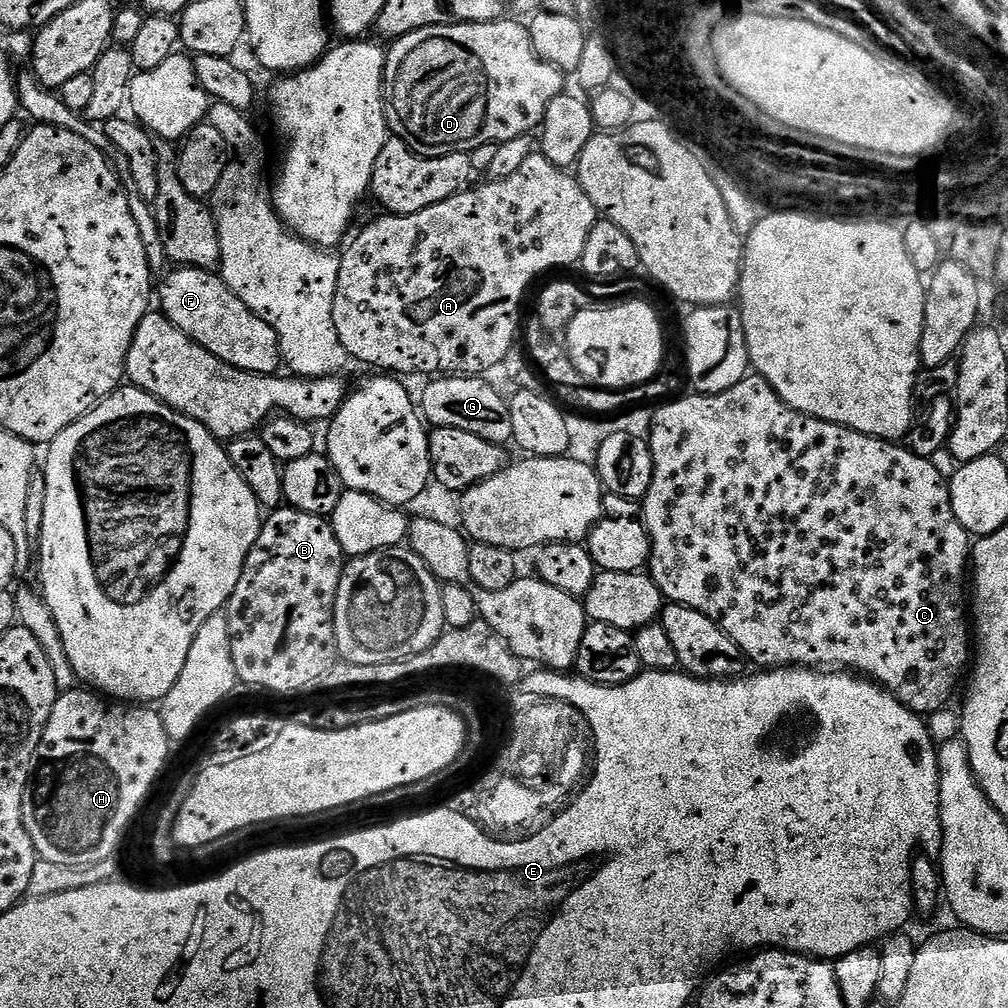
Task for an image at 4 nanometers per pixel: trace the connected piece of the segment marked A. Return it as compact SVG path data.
M533 154L530 158L526 158L526 162L522 162L522 167L518 170L518 174L510 174L510 178L502 178L501 180L488 180L483 182L475 188L469 187L467 190L457 192L456 195L451 196L446 202L438 202L434 206L430 206L426 210L418 210L418 214L410 214L409 216L394 216L391 214L380 214L373 224L368 224L356 237L351 237L350 243L343 249L340 256L340 269L338 270L338 286L334 290L334 330L338 330L338 338L342 342L342 346L346 346L349 357L353 361L361 360L364 364L369 364L370 367L376 368L372 370L379 370L384 374L400 374L396 372L436 372L432 374L488 374L491 368L499 369L503 365L506 354L517 343L516 331L520 328L520 303L524 300L524 291L532 284L532 279L535 276L540 276L543 272L548 272L551 268L564 268L567 264L575 265L580 259L582 250L586 246L586 238L590 238L590 230L595 226L598 213L594 202L590 202L590 198L586 198L586 190L582 190L582 186L578 183L577 177L571 171L559 168L552 165L541 154Z

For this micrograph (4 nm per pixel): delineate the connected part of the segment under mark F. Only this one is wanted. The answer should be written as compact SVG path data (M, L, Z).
M176 266L171 270L173 272L169 271L163 277L165 280L161 284L159 281L158 284L158 308L170 323L178 326L178 330L182 330L182 334L192 337L193 342L202 346L202 350L210 350L210 354L214 354L214 358L218 358L238 370L246 370L256 376L271 376L281 371L280 343L278 334L274 334L274 326L262 322L262 318L258 318L258 314L254 314L254 310L250 310L250 306L246 306L246 302L242 302L242 298L238 298L238 294L234 294L224 285L224 279L220 275L206 269L189 267Z

